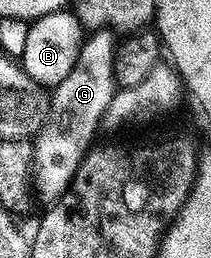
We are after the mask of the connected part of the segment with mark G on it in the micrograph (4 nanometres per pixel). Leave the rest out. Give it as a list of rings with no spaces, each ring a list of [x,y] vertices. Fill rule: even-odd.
[[[104,31],[87,36],[77,53],[74,67],[66,79],[51,90],[46,116],[32,141],[30,166],[31,184],[36,184],[36,193],[44,203],[58,200],[68,190],[69,183],[89,152],[88,143],[95,135],[96,127],[98,129],[103,122],[106,107],[110,107],[112,94],[118,88],[112,78],[116,50],[111,39]]]

